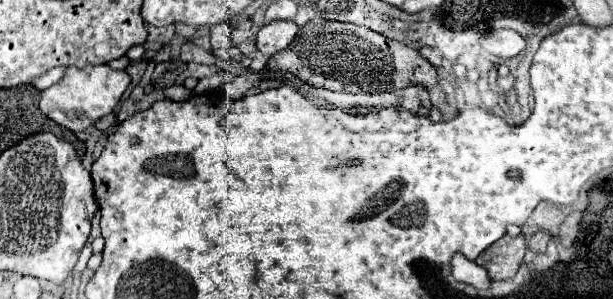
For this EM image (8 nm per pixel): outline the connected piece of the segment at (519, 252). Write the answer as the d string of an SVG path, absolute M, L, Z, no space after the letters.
M502 236L500 240L496 240L490 248L486 248L486 252L482 252L482 256L478 256L474 262L482 268L488 270L492 280L506 280L512 278L524 258L526 252L526 242L524 236Z

